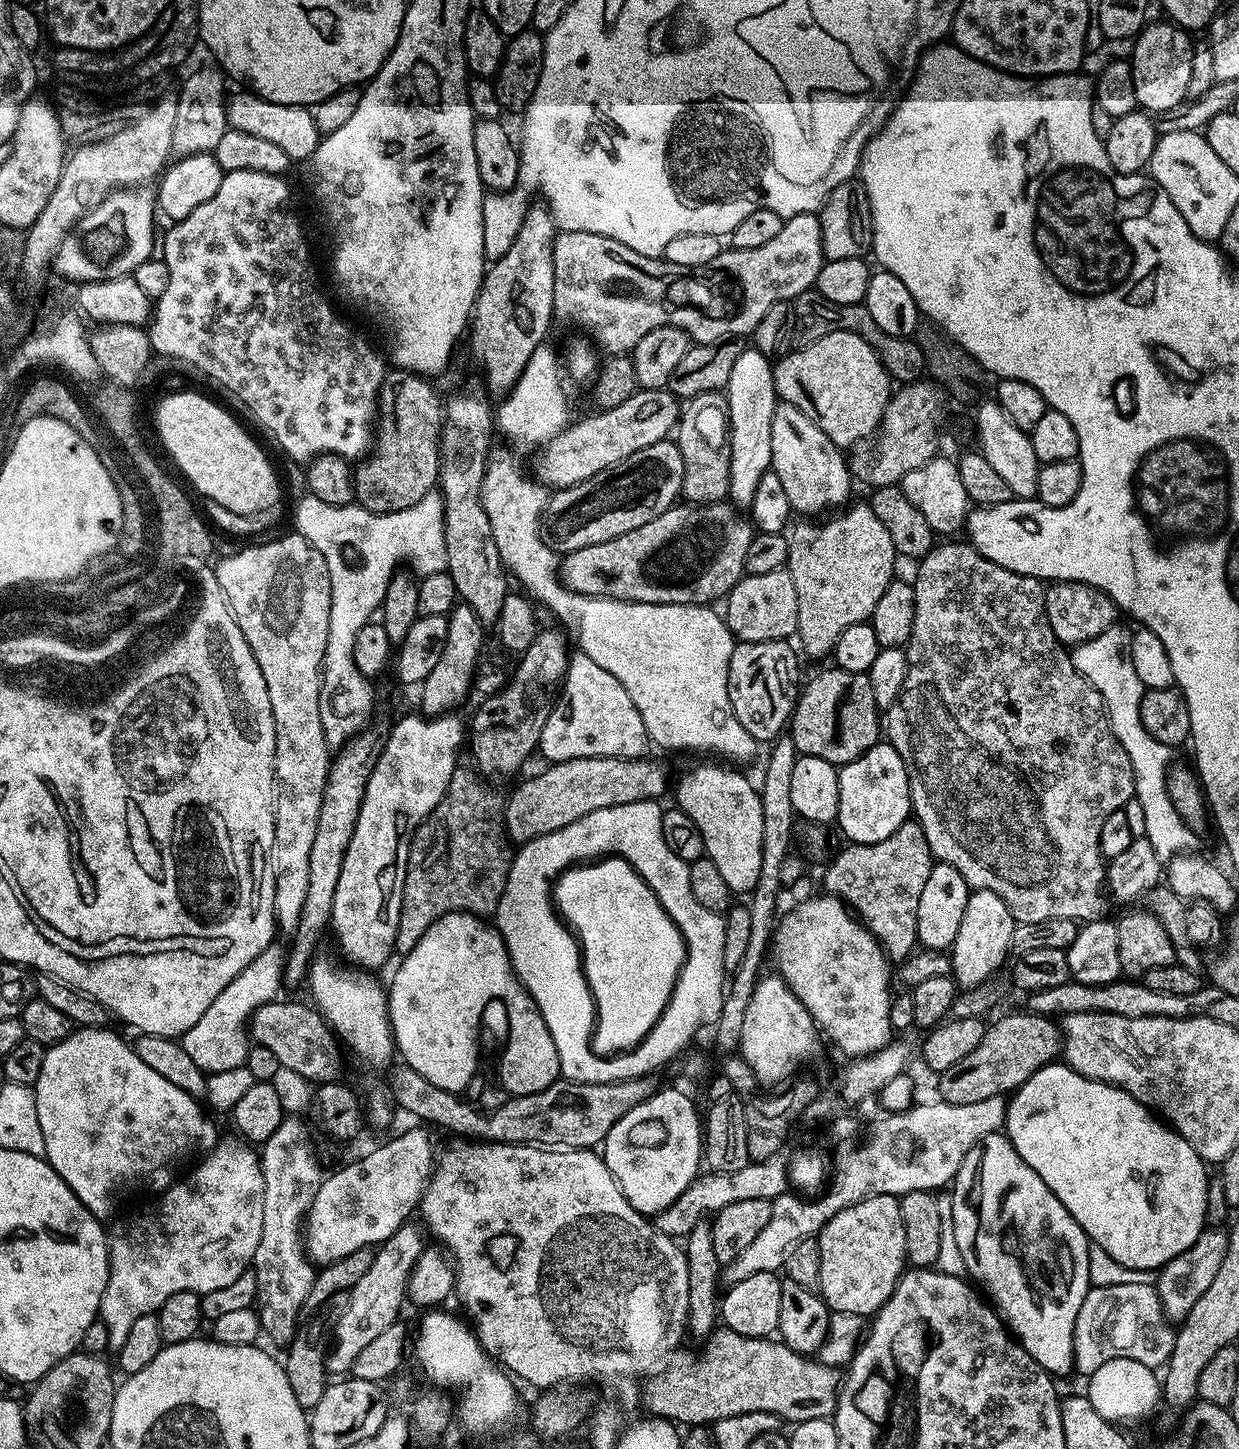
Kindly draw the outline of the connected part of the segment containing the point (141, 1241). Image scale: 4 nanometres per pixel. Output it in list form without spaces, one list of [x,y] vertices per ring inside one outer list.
[[[221,1139],[216,1147],[185,1180],[177,1179],[171,1188],[163,1189],[160,1201],[153,1208],[144,1208],[117,1222],[108,1232],[108,1281],[100,1303],[99,1323],[104,1323],[108,1344],[118,1350],[126,1342],[130,1326],[143,1316],[159,1312],[170,1294],[197,1292],[205,1294],[222,1289],[249,1271],[258,1238],[262,1238],[262,1198],[264,1168],[251,1143],[243,1139]]]

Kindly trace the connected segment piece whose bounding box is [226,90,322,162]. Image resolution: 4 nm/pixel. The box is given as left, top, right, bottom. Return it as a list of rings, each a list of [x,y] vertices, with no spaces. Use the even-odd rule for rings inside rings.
[[[240,90],[227,97],[228,126],[234,131],[252,134],[263,141],[277,145],[292,162],[311,161],[314,150],[321,142],[318,126],[314,126],[311,111],[302,104],[279,104],[263,100],[261,96],[251,90]]]

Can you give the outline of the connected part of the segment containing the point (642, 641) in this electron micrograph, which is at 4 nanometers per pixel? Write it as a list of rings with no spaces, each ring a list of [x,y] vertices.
[[[500,456],[497,460],[489,459],[487,461],[484,470],[484,480],[480,483],[480,501],[486,510],[486,518],[490,518],[490,530],[494,532],[494,542],[498,546],[498,554],[502,558],[505,569],[515,579],[517,576],[529,588],[527,591],[537,601],[540,599],[558,619],[565,620],[570,627],[576,628],[576,636],[580,639],[580,644],[578,644],[579,651],[586,653],[590,658],[594,658],[594,662],[598,662],[598,666],[602,666],[602,670],[610,670],[610,674],[614,674],[614,678],[618,678],[618,682],[622,682],[622,686],[626,686],[626,694],[630,694],[630,699],[634,701],[634,706],[638,706],[638,714],[642,714],[642,726],[646,726],[646,734],[655,747],[657,744],[660,748],[689,748],[692,752],[716,751],[721,752],[724,756],[729,756],[732,760],[750,759],[755,754],[756,748],[758,748],[758,741],[750,734],[746,734],[742,722],[738,722],[738,718],[730,706],[728,667],[730,666],[730,654],[736,648],[737,641],[734,639],[732,631],[729,630],[723,615],[717,609],[715,612],[715,607],[703,604],[643,604],[642,602],[630,602],[629,600],[612,600],[608,596],[583,596],[580,592],[573,592],[564,583],[561,573],[558,571],[557,553],[552,551],[551,546],[544,540],[540,530],[540,516],[548,505],[549,489],[543,483],[533,479],[529,473],[528,476],[510,457]]]

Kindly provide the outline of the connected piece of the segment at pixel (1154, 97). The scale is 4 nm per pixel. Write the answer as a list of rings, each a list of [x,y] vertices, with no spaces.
[[[1171,22],[1149,23],[1135,37],[1131,45],[1130,63],[1134,74],[1134,94],[1141,109],[1155,114],[1170,110],[1186,100],[1186,86],[1190,86],[1190,66],[1192,65],[1193,37]]]

